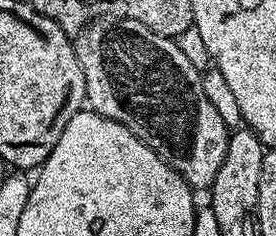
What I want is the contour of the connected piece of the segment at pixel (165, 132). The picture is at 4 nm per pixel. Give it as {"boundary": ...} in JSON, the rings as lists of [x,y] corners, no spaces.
{"boundary":[[[122,18],[96,20],[87,25],[74,41],[75,53],[85,74],[86,103],[90,111],[96,116],[121,122],[121,126],[137,134],[149,150],[156,152],[170,168],[181,174],[192,190],[207,190],[217,178],[221,162],[225,162],[231,132],[218,106],[207,97],[194,62],[175,44],[178,43],[172,37],[157,34],[136,20]]]}

